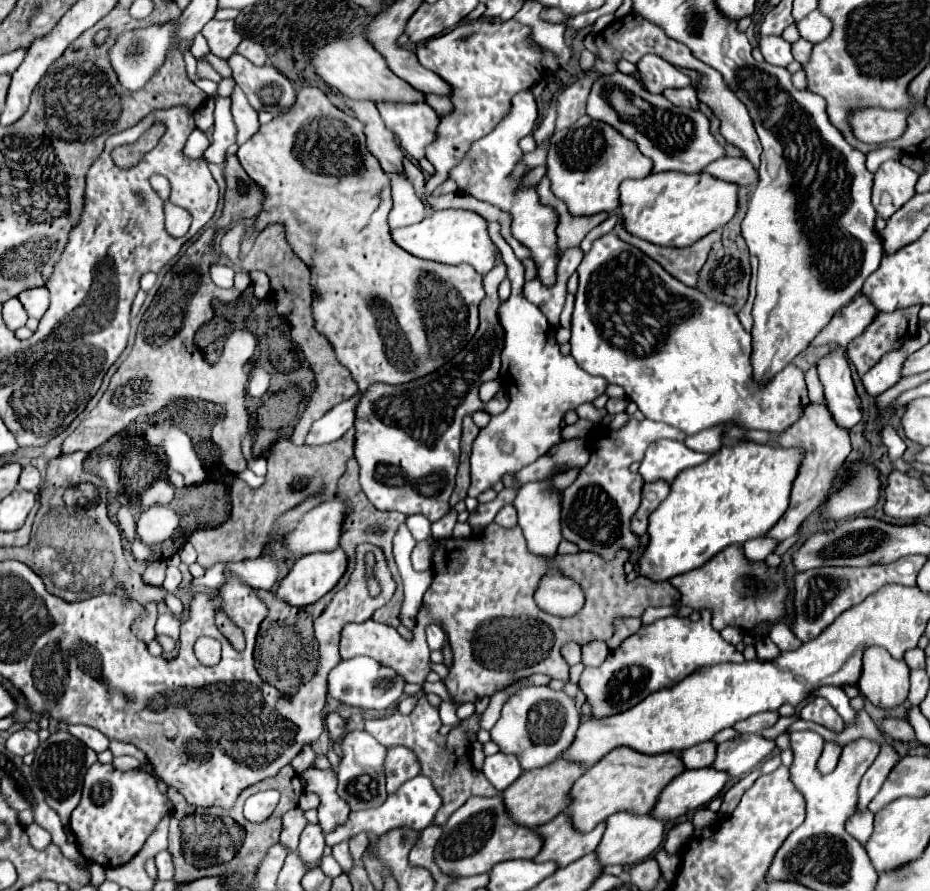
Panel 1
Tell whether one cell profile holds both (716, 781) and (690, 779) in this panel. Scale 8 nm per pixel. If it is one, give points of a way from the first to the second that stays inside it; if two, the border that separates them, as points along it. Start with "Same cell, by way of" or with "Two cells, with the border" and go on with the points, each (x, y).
Same cell, by way of (703, 781)

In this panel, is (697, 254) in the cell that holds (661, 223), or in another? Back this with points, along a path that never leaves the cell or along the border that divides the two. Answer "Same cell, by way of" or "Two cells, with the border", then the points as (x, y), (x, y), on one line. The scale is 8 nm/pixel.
Two cells, with the border (637, 236), (647, 242), (658, 244), (658, 247), (684, 248), (696, 244), (697, 240), (714, 232)

